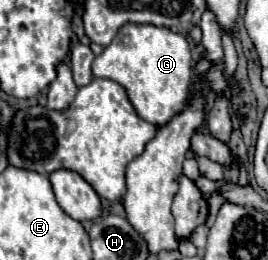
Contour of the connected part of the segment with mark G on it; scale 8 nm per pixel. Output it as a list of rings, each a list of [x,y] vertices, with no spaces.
[[[126,24],[120,34],[104,48],[100,56],[92,62],[92,72],[96,78],[110,78],[118,82],[126,92],[136,110],[136,114],[154,124],[164,126],[178,112],[184,110],[192,80],[192,54],[188,40],[182,34],[174,34],[168,28],[158,28],[152,24]]]

